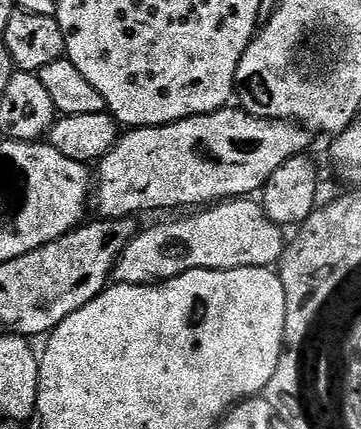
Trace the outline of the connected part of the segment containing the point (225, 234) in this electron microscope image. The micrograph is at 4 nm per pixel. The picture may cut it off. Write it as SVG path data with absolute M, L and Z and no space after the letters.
M228 199L222 203L204 208L196 217L187 217L184 221L167 221L164 225L144 228L125 247L115 265L113 274L116 282L124 285L150 285L162 283L190 269L240 269L241 267L278 266L285 248L284 230L275 225L265 215L262 204L255 199Z

